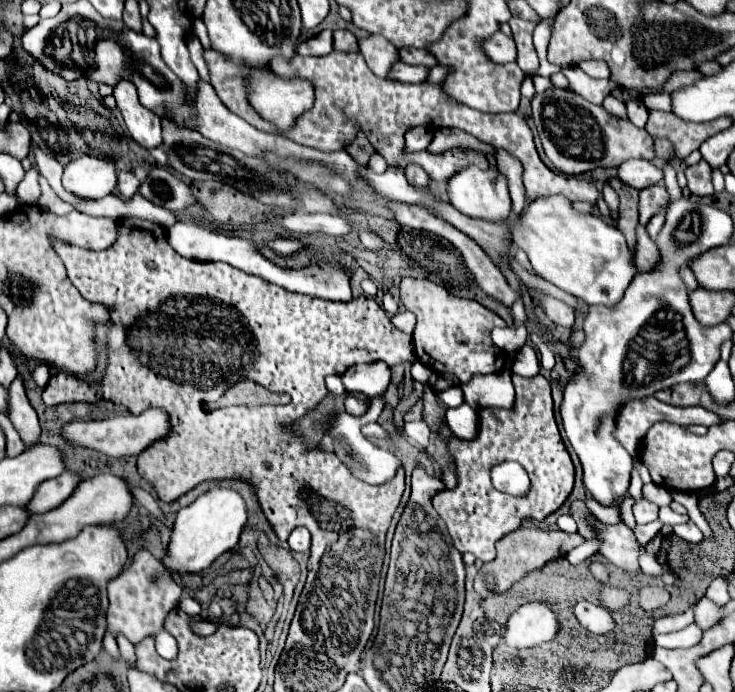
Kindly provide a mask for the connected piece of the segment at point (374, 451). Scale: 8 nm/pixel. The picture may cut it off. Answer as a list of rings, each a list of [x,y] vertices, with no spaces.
[[[374,398],[372,400],[364,417],[352,417],[352,415],[348,415],[344,411],[334,409],[332,415],[330,415],[330,419],[328,419],[328,427],[324,429],[324,433],[330,435],[332,441],[334,441],[334,453],[338,455],[338,459],[342,459],[342,463],[346,463],[346,467],[350,467],[350,471],[354,473],[354,477],[358,477],[358,479],[362,479],[364,483],[370,483],[370,485],[382,485],[382,483],[390,481],[396,475],[398,467],[402,467],[400,459],[394,453],[390,453],[386,449],[380,449],[378,445],[370,443],[360,433],[360,429],[358,429],[364,423],[377,421],[383,409],[384,402],[380,398]]]

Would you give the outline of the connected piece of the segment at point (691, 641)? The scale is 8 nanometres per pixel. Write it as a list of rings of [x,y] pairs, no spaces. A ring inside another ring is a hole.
[[[688,625],[674,633],[654,636],[653,643],[661,647],[690,647],[690,645],[696,645],[700,639],[702,639],[702,631],[696,625]]]

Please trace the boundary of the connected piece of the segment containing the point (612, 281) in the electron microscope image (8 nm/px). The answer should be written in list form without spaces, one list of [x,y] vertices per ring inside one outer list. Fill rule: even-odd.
[[[562,195],[538,197],[530,203],[518,223],[512,225],[512,243],[528,253],[532,269],[540,277],[588,305],[616,307],[638,273],[634,253],[620,229],[598,217],[574,211]]]

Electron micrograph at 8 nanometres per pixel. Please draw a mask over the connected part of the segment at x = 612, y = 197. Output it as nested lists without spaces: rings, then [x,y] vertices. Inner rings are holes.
[[[606,181],[604,187],[602,187],[602,197],[604,197],[604,201],[606,201],[608,207],[610,207],[610,219],[612,219],[614,225],[616,225],[616,223],[618,223],[618,193],[610,187],[608,181]]]

